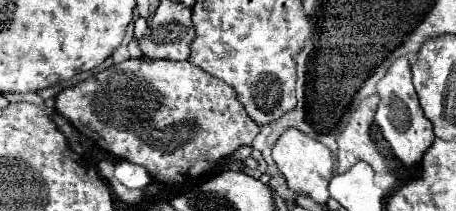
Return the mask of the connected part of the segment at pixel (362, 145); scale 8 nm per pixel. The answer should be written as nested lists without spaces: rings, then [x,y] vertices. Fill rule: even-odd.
[[[377,94],[361,100],[361,104],[353,112],[349,124],[337,136],[337,146],[339,146],[337,148],[337,172],[339,174],[343,174],[345,170],[349,170],[351,166],[355,166],[361,160],[367,162],[377,174],[389,172],[387,160],[379,154],[375,142],[369,136],[377,104],[379,104]]]

